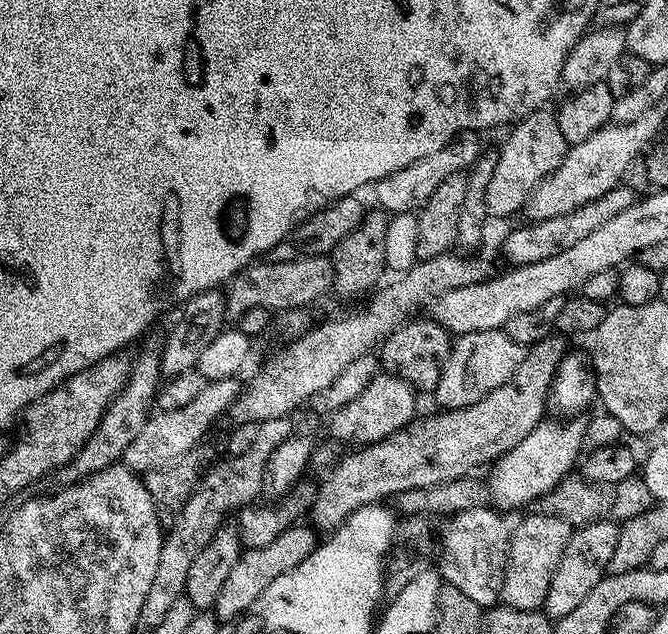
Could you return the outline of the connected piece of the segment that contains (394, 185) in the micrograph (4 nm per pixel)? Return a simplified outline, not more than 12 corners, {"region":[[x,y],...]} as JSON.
{"region":[[481,135],[440,151],[376,181],[377,207],[418,212],[452,174],[471,169]]}

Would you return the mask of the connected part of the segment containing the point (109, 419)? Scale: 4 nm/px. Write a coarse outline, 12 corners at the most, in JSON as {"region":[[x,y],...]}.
{"region":[[159,355],[132,375],[70,465],[83,478],[117,463],[158,400]]}

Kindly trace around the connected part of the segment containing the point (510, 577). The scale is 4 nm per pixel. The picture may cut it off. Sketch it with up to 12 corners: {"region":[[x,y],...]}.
{"region":[[537,511],[513,527],[500,600],[543,609],[573,525]]}

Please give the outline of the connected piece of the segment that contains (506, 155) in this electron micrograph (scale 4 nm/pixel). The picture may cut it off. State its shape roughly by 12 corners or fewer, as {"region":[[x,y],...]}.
{"region":[[555,111],[511,125],[486,186],[489,217],[512,216],[568,152]]}

